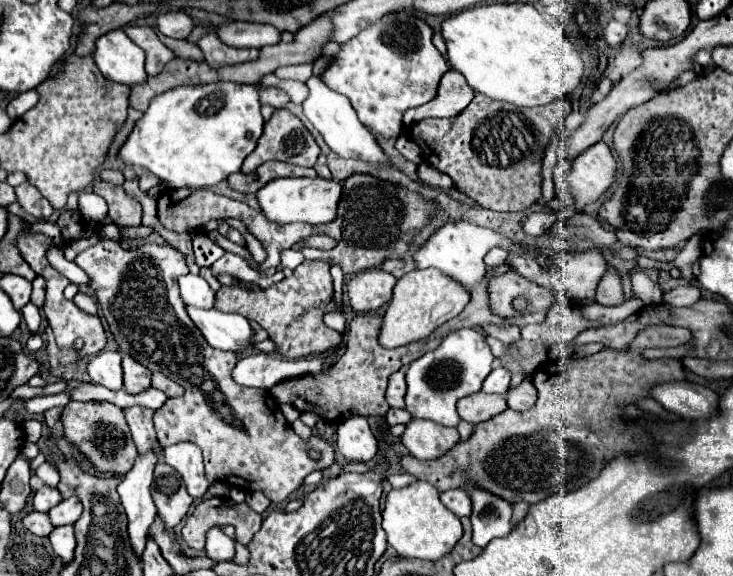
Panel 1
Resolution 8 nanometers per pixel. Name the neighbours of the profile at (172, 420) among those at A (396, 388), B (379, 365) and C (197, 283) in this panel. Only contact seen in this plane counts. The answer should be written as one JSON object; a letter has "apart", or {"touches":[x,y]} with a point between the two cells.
{"A":"apart","B":{"touches":[274,398]},"C":{"touches":[179,290]}}

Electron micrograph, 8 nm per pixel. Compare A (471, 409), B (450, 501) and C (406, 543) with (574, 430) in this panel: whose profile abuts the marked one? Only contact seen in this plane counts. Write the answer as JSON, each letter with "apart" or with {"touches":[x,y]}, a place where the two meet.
{"A":{"touches":[493,416]},"B":{"touches":[451,488]},"C":{"touches":[430,484]}}

